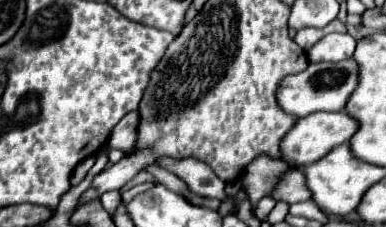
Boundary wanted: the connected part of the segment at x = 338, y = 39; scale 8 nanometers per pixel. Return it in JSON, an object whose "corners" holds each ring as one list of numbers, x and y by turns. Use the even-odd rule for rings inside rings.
{"corners":[[330,33,308,51,308,59,310,61,342,61,352,57,354,47,356,47,356,41,352,35]]}

